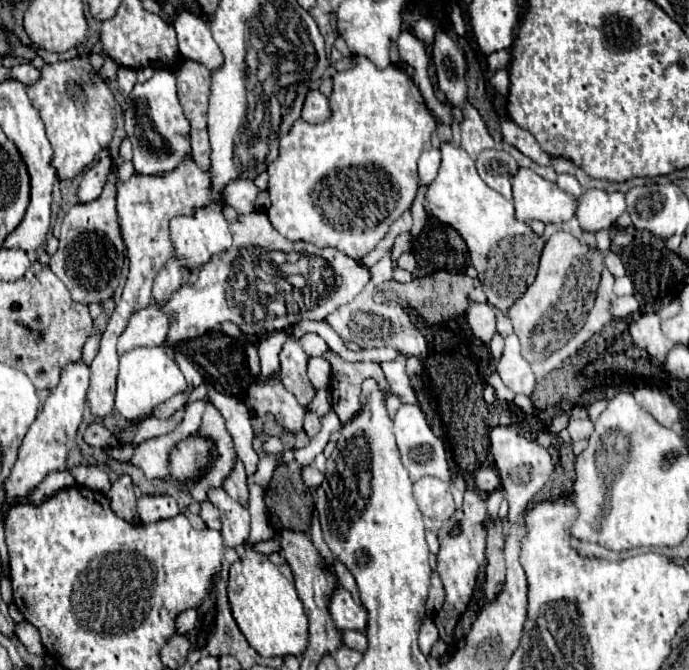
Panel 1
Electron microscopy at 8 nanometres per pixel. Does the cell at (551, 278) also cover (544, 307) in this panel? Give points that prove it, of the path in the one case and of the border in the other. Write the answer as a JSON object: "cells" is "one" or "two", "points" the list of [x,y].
{"cells":"one","points":[[549,293]]}

